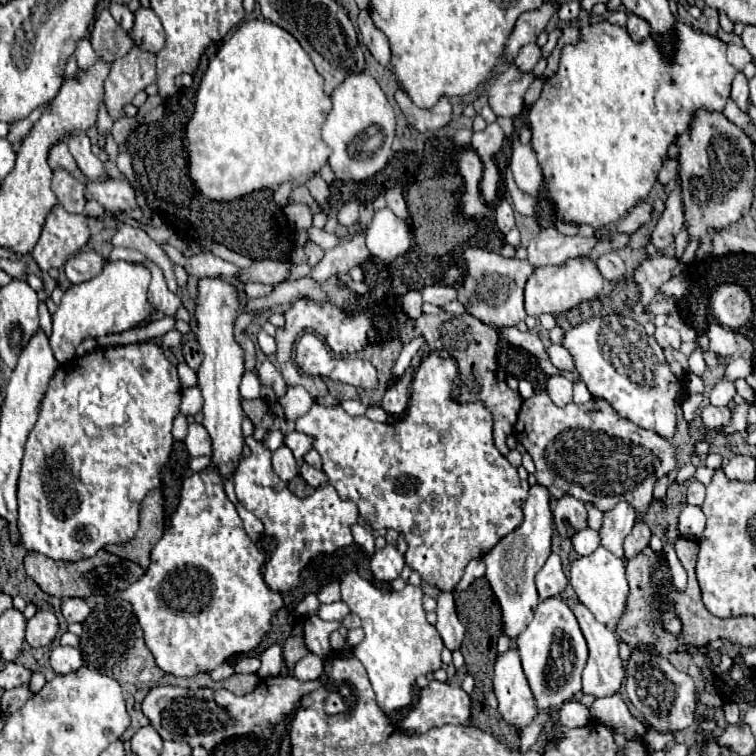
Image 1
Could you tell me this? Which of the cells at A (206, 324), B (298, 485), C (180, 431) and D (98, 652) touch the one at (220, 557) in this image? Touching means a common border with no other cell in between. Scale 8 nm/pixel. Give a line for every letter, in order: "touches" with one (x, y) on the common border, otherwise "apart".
A: touches (218, 471)
B: apart
C: apart
D: touches (148, 647)

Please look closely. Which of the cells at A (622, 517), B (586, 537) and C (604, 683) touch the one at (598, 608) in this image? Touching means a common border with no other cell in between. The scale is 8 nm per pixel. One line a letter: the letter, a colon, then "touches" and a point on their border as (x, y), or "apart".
A: touches (611, 552)
B: touches (591, 552)
C: touches (594, 615)

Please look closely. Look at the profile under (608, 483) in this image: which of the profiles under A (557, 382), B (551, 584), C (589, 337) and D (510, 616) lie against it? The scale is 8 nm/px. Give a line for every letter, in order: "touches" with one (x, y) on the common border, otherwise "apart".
A: touches (554, 402)
B: apart
C: touches (628, 418)
D: touches (546, 489)

